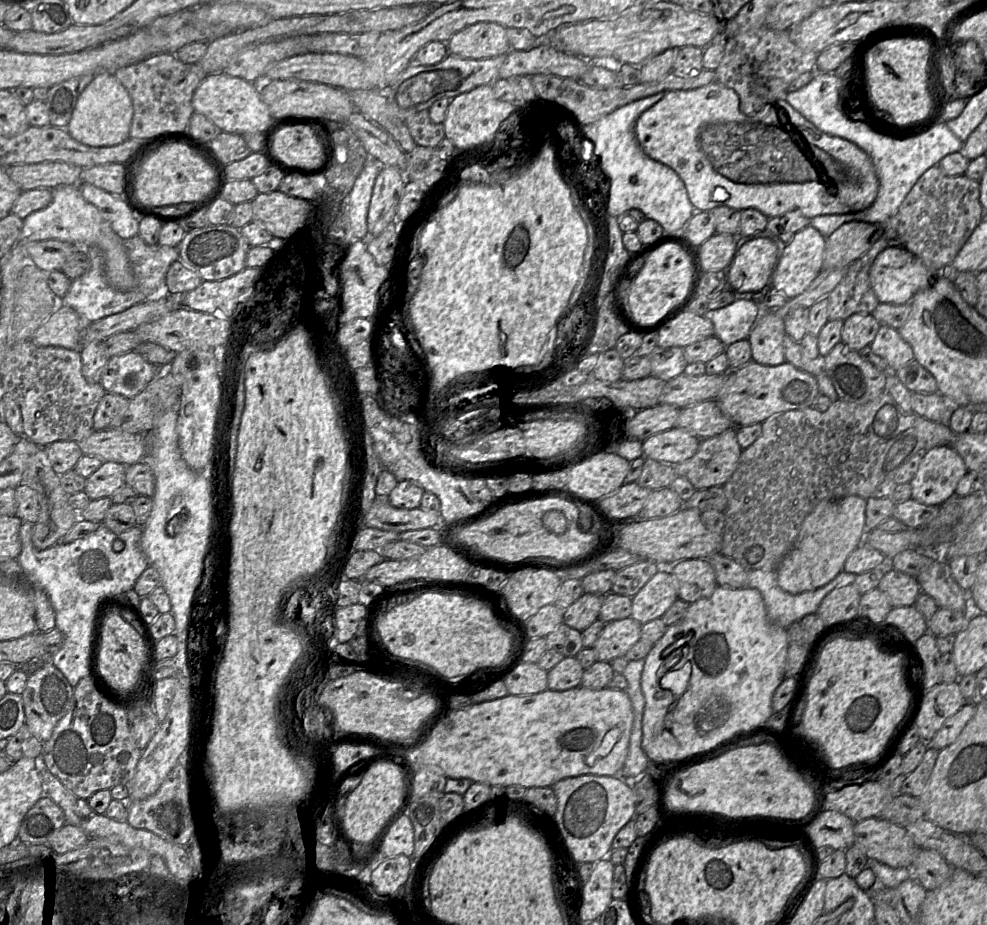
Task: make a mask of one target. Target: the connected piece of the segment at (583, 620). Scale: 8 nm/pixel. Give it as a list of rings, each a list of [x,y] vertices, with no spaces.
[[[584,593],[564,611],[563,623],[580,632],[589,627],[600,616],[603,597]]]

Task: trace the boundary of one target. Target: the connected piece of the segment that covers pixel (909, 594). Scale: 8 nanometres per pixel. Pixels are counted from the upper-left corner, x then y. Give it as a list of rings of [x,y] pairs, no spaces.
[[[894,569],[884,574],[877,588],[888,596],[893,608],[913,606],[921,592],[916,578]]]

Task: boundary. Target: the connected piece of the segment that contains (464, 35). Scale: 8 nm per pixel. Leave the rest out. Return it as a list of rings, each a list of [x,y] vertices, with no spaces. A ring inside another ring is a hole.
[[[480,22],[455,33],[445,43],[448,53],[463,59],[482,60],[510,50],[507,28],[493,22]]]

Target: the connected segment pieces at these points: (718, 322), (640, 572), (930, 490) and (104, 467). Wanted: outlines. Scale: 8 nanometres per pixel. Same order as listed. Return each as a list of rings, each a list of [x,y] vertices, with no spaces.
[[[737,300],[726,307],[708,310],[704,316],[712,322],[714,336],[727,347],[747,339],[761,314],[762,311],[757,304],[747,300]]]
[[[641,560],[618,571],[611,592],[633,597],[660,570],[660,567],[652,560]]]
[[[940,446],[921,456],[919,468],[910,481],[911,499],[927,506],[941,506],[952,498],[959,481],[968,472],[961,456],[951,446]]]
[[[105,461],[95,472],[86,478],[84,491],[91,500],[111,497],[125,484],[126,467],[115,461]]]

